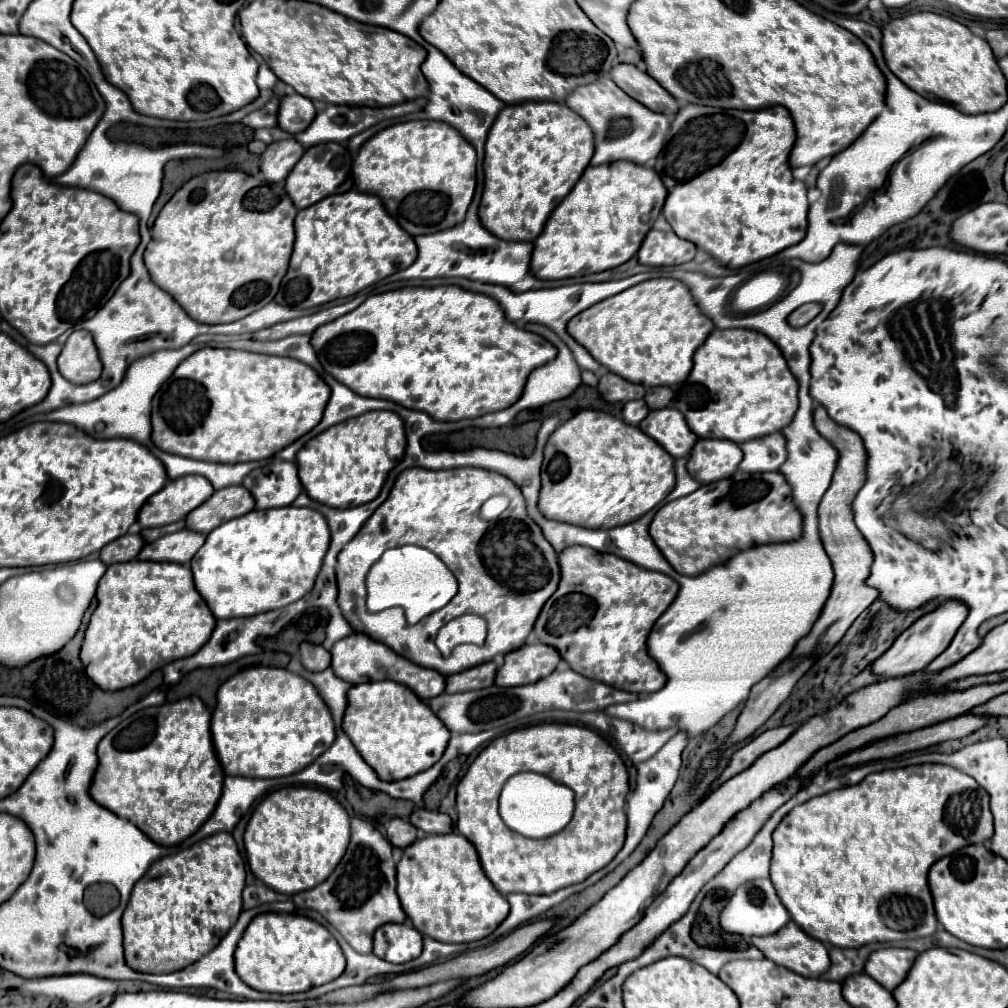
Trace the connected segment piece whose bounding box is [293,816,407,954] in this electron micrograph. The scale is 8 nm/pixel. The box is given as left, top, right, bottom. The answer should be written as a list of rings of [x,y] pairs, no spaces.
[[[362,817],[351,819],[349,848],[331,876],[319,886],[293,896],[297,908],[317,910],[341,936],[355,948],[355,952],[371,954],[373,932],[385,922],[405,922],[407,916],[399,904],[396,886],[396,865],[402,851],[389,844],[374,824]]]

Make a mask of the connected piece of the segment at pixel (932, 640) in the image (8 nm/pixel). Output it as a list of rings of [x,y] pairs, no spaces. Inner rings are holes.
[[[939,600],[939,606],[921,618],[917,618],[907,630],[903,630],[901,636],[897,636],[895,644],[873,662],[873,672],[883,678],[897,678],[907,676],[923,670],[935,656],[939,656],[955,636],[957,628],[967,618],[967,606],[961,600]]]

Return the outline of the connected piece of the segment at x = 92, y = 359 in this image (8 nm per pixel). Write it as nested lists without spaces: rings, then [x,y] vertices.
[[[75,330],[57,360],[59,372],[73,384],[89,384],[101,376],[101,360],[93,336],[87,330]]]

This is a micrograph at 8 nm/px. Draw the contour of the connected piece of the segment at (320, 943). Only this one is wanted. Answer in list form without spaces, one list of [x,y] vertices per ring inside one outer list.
[[[263,912],[251,920],[237,944],[235,970],[245,984],[259,992],[295,994],[341,976],[345,956],[331,932],[319,922],[299,914]]]

